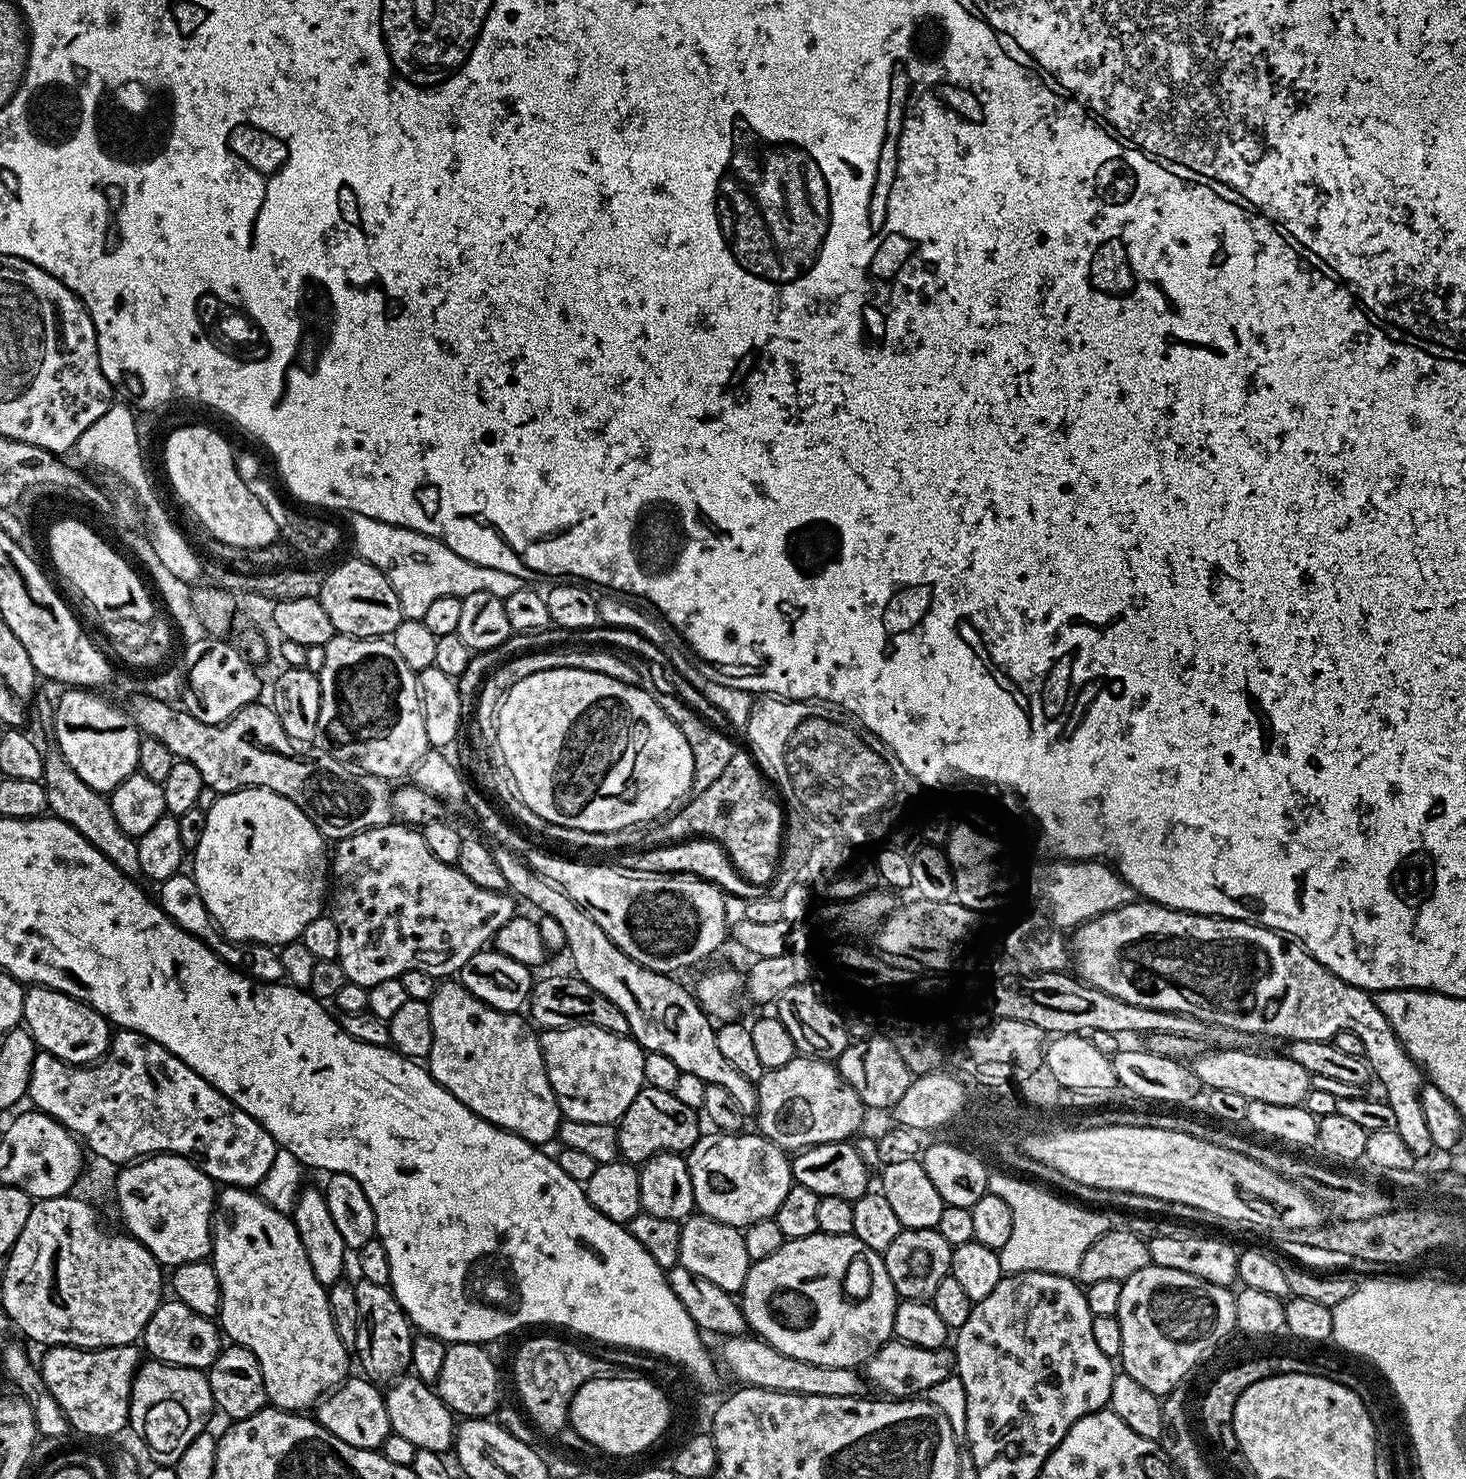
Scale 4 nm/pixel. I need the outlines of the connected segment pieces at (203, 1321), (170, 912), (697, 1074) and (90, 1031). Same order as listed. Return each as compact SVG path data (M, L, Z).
M175 1298L165 1299L158 1306L158 1310L154 1310L154 1314L150 1314L150 1322L146 1322L146 1330L142 1337L143 1351L151 1359L183 1368L201 1370L211 1368L221 1347L222 1332L217 1321L210 1316L194 1314L194 1310L190 1310L190 1306L186 1306Z
M177 874L159 881L160 896L158 903L167 916L175 922L179 928L186 930L194 938L198 938L208 947L215 956L231 964L233 968L241 971L246 976L262 984L275 984L284 980L284 972L281 971L282 962L280 953L275 947L266 944L253 944L230 942L216 926L216 919L208 913L202 902L202 894L198 890L196 881L188 874Z
M508 846L497 847L494 851L494 862L498 862L498 870L502 870L502 876L506 878L507 891L521 901L524 899L526 903L533 904L537 913L554 918L562 925L562 931L566 934L566 952L572 955L572 964L576 967L573 968L575 975L598 990L598 994L610 998L610 1002L614 1002L614 1006L626 1014L632 1039L645 1053L666 1054L666 1058L670 1058L670 1062L674 1062L681 1072L694 1074L694 1078L702 1078L705 1084L730 1090L745 1114L755 1113L756 1084L742 1078L742 1074L738 1074L738 1070L726 1062L718 1050L713 1021L702 1011L695 995L676 981L679 979L662 972L651 972L634 962L634 958L622 954L606 930L602 930L602 926L590 918L585 908L578 906L578 902L574 902L574 898L567 896L558 885L538 875L523 855L515 856L512 851Z
M32 986L24 993L24 1023L37 1049L73 1066L91 1066L107 1053L114 1032L106 1017L72 996L53 988Z

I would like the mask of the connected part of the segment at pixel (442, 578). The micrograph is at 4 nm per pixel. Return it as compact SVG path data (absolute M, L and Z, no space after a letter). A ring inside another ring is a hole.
M353 515L351 520L352 540L356 543L355 555L384 573L394 594L398 594L405 620L423 620L426 610L437 598L463 598L478 594L478 590L486 590L486 594L498 594L498 598L505 600L522 587L518 574L506 574L506 570L478 566L462 558L462 554L454 554L450 546L432 536L365 516Z

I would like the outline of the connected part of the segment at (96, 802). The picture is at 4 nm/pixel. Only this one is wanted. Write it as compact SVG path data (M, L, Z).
M59 751L44 752L42 783L47 790L48 809L51 815L74 826L124 876L132 879L140 876L141 867L136 840L126 835L118 826L111 801L103 793L96 792L92 787L87 786L82 778L78 778L78 774L65 762L64 756Z

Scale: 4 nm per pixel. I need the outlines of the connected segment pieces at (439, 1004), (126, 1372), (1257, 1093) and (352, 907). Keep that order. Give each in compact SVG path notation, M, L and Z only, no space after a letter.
M458 982L441 983L428 1005L430 1026L434 1026L434 1046L426 1058L426 1067L432 1077L480 1119L505 1128L537 1146L548 1146L544 1144L555 1141L560 1135L562 1113L546 1074L540 1037L533 1025L525 1017L524 1021L523 1015L494 1010L490 1005L474 998L474 994L470 994L470 990Z
M57 1344L45 1352L38 1360L40 1377L75 1431L77 1428L84 1436L116 1436L129 1427L132 1383L142 1363L142 1352L136 1344L113 1348L67 1348Z
M1241 1048L1209 1052L1212 1052L1209 1056L1200 1054L1194 1060L1194 1071L1205 1089L1231 1090L1242 1094L1242 1098L1247 1100L1274 1102L1274 1106L1294 1106L1303 1105L1304 1099L1308 1097L1308 1089L1312 1087L1312 1077L1287 1054L1276 1056L1277 1054L1247 1052Z
M403 822L383 824L354 834L345 840L335 841L334 848L336 853L331 853L330 856L330 915L334 926L338 926L339 962L349 984L357 984L369 989L378 986L378 982L397 979L406 970L426 970L426 974L437 978L451 977L448 975L451 972L452 975L459 973L463 964L470 962L470 958L474 958L474 954L485 951L495 941L498 930L502 930L502 926L506 926L506 922L510 922L510 918L517 915L517 901L507 891L482 890L482 886L470 882L470 878L466 878L466 874L462 874L462 870L455 864L438 862L438 858L434 858L433 852L426 846L423 831Z

